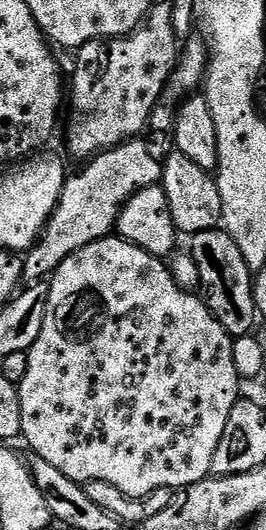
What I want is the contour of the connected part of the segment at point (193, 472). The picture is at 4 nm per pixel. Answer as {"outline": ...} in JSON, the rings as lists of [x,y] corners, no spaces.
{"outline":[[[109,236],[94,244],[86,244],[86,248],[66,256],[66,260],[62,260],[62,264],[50,278],[42,332],[38,332],[38,340],[34,340],[34,344],[27,351],[29,363],[26,376],[22,377],[19,384],[22,400],[20,432],[23,441],[28,441],[29,448],[33,450],[31,453],[35,457],[58,468],[62,476],[81,484],[102,480],[106,484],[114,484],[118,492],[126,492],[126,496],[131,498],[141,498],[158,488],[175,492],[190,484],[198,484],[212,474],[214,452],[218,452],[218,440],[222,440],[222,432],[226,432],[226,420],[230,420],[234,404],[242,397],[242,379],[234,368],[233,341],[226,328],[222,328],[222,324],[214,320],[203,297],[197,296],[191,290],[183,290],[177,284],[165,259],[156,258],[150,252],[130,244],[119,236]]]}

